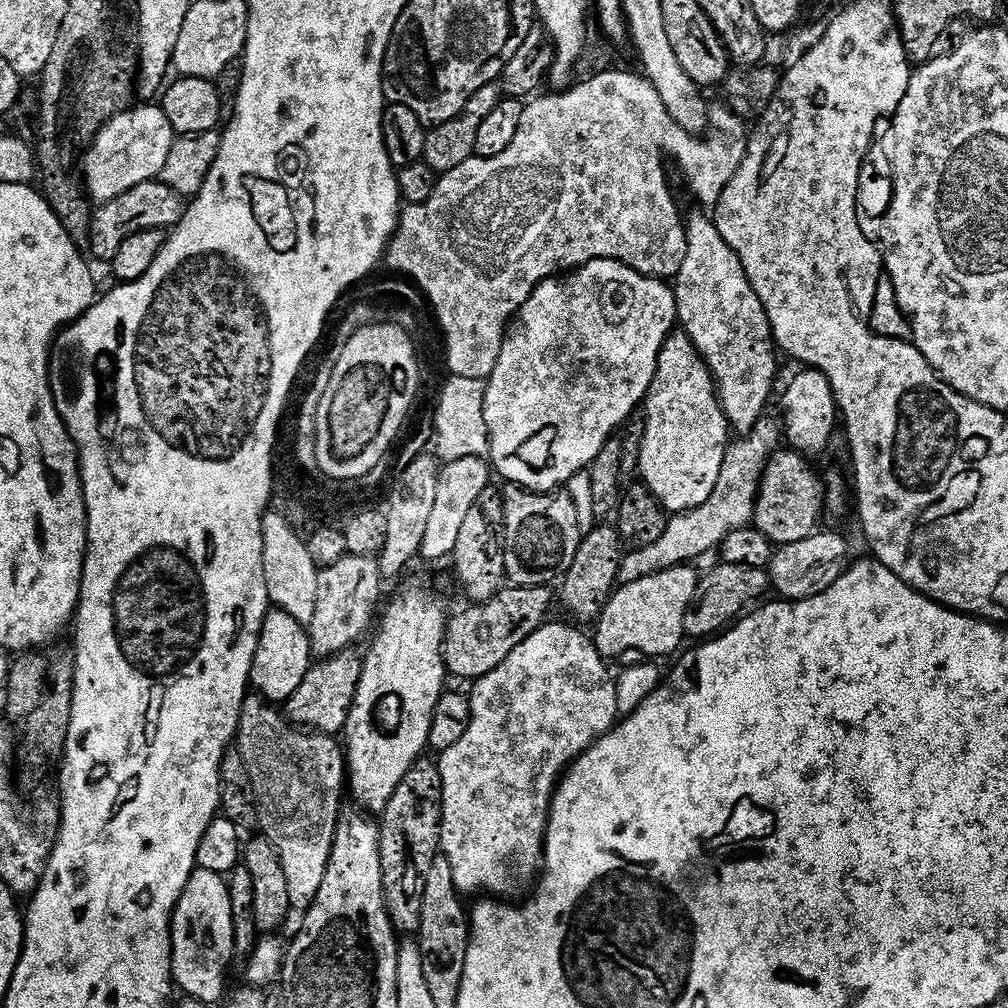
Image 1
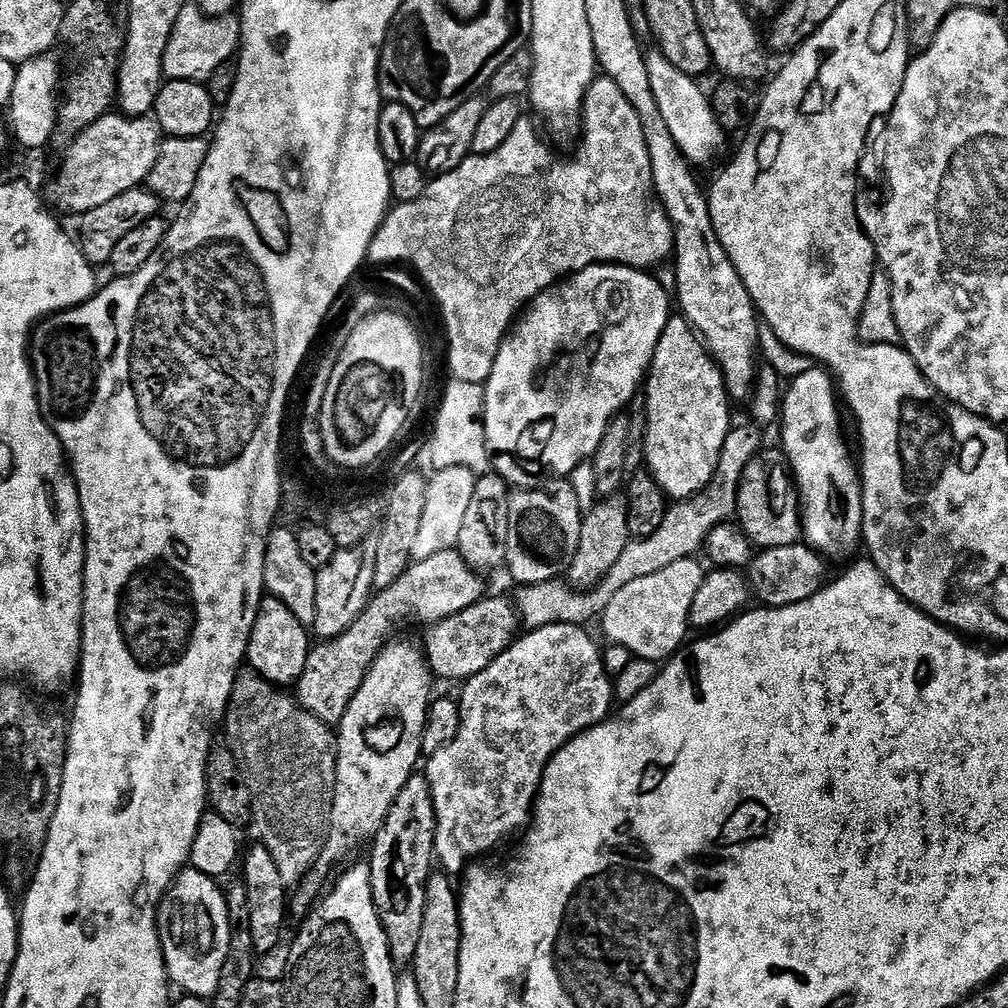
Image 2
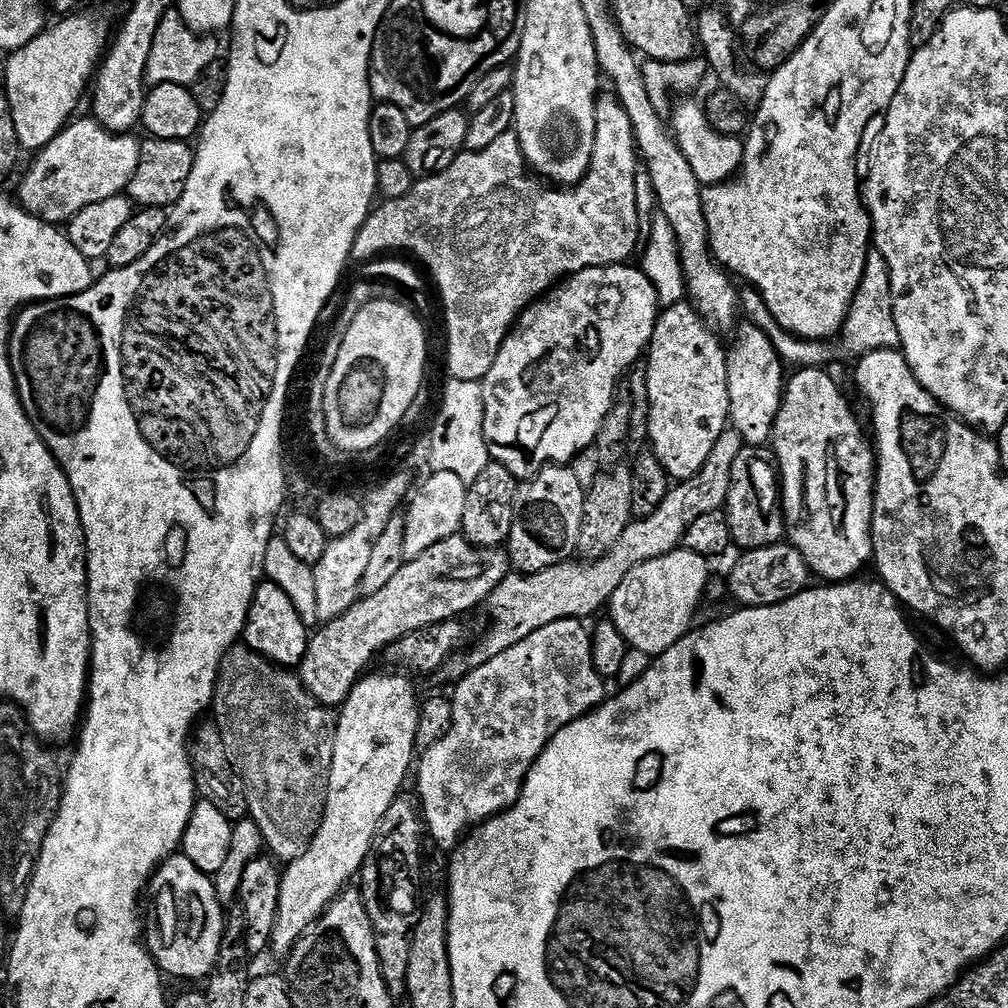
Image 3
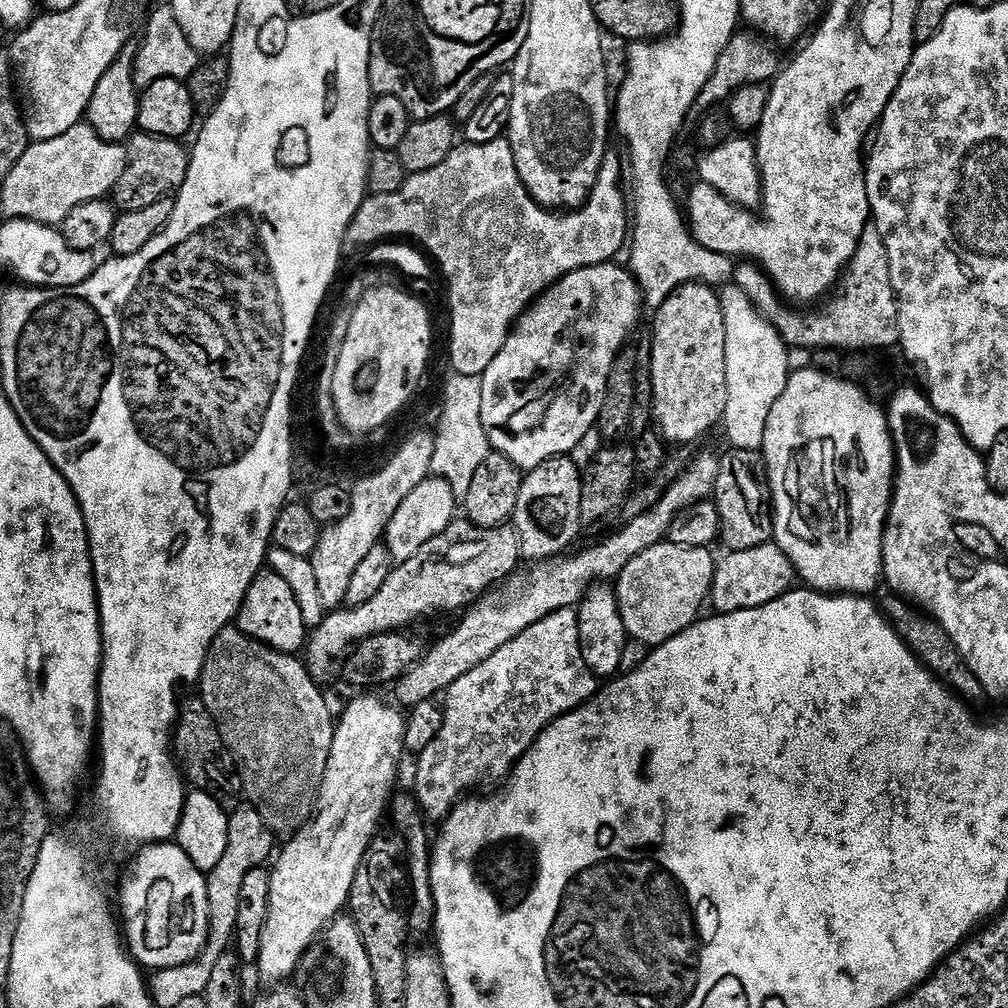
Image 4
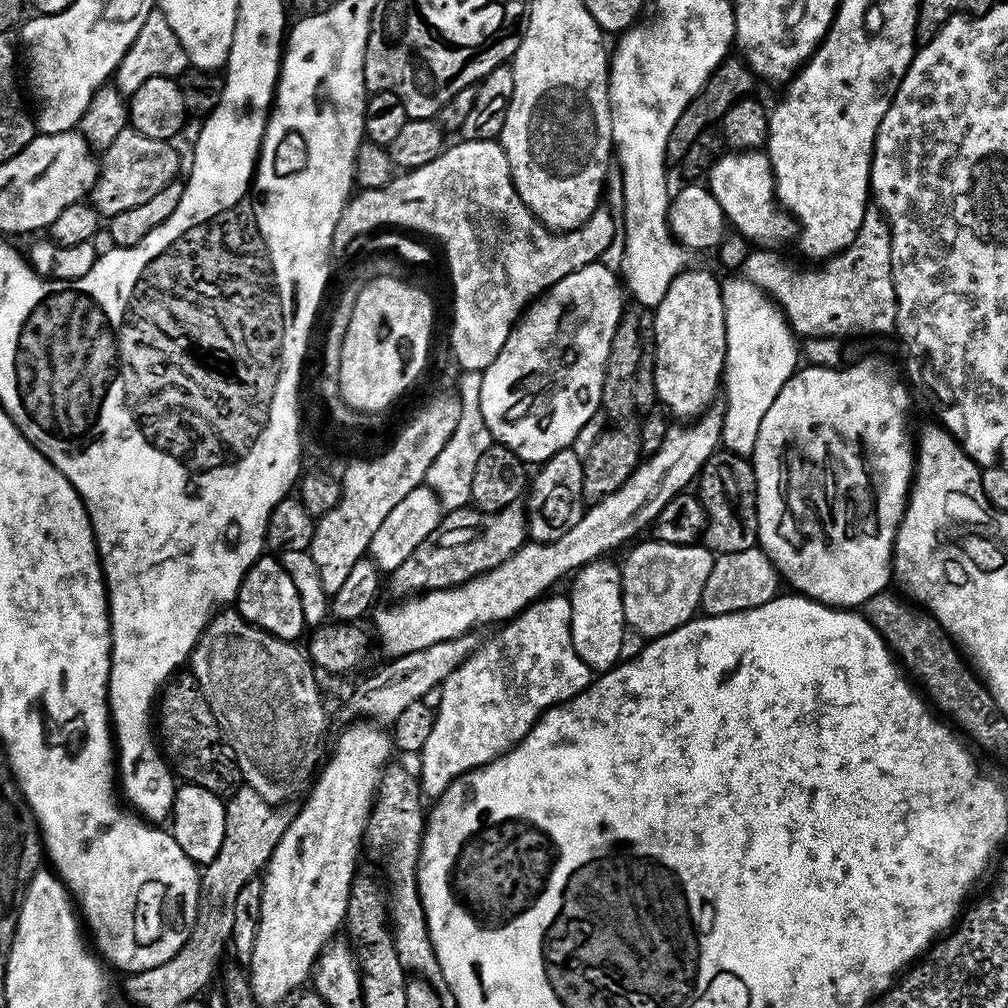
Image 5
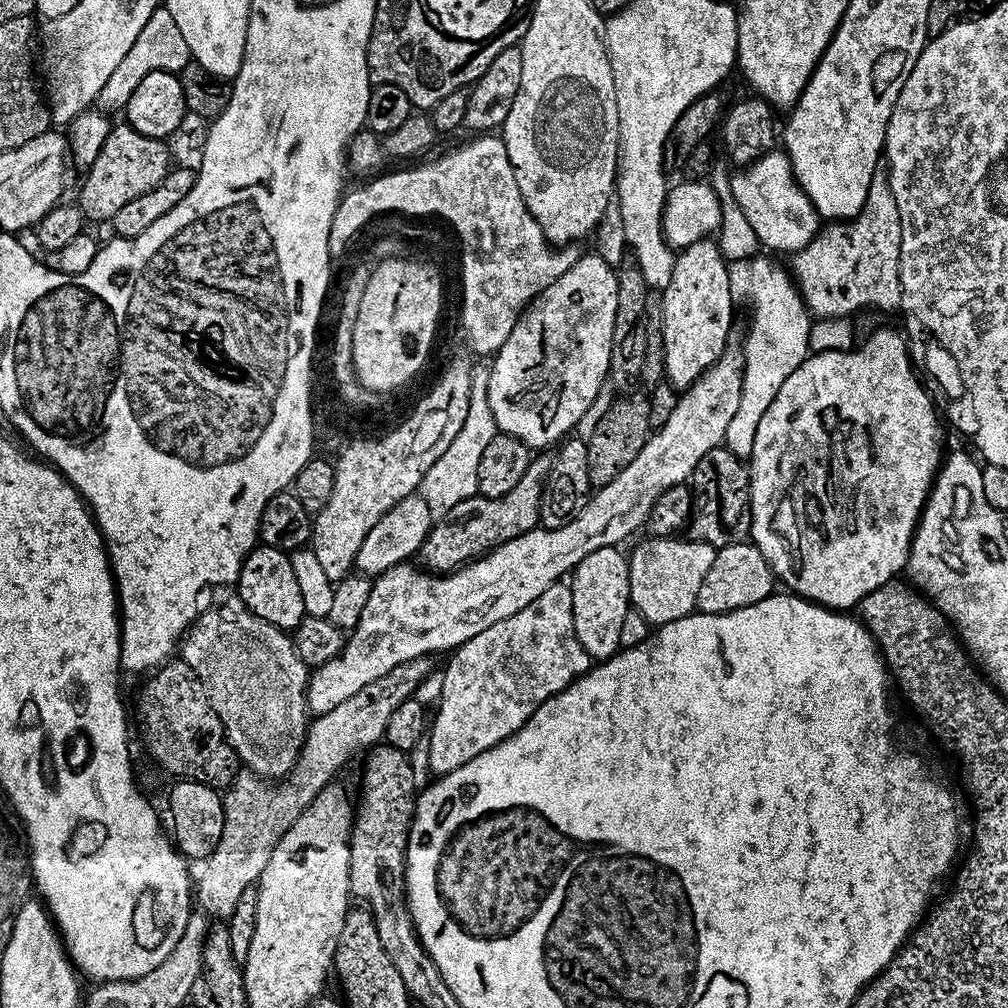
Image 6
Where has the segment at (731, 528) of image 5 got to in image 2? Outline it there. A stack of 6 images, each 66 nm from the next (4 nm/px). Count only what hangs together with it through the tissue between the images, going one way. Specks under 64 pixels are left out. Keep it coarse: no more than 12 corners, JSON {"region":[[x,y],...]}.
{"region":[[761,451],[735,519],[757,549],[799,544],[800,493],[783,451]]}

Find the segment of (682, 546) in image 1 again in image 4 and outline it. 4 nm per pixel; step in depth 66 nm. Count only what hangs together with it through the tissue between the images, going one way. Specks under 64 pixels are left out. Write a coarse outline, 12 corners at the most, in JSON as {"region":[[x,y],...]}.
{"region":[[702,453],[609,540],[484,598],[397,680],[410,710],[506,642],[665,543],[678,513],[715,493]]}

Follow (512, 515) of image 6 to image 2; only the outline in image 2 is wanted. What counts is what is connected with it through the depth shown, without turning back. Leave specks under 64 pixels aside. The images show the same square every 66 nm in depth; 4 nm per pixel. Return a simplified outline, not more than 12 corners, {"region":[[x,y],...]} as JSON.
{"region":[[459,551],[412,562],[294,685],[339,725],[403,620],[431,626],[483,599]]}

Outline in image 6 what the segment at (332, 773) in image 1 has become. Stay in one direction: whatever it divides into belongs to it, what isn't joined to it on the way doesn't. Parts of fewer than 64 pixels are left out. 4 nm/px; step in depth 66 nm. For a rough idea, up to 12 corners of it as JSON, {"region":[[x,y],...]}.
{"region":[[220,590],[182,641],[249,773],[293,775],[310,668]]}

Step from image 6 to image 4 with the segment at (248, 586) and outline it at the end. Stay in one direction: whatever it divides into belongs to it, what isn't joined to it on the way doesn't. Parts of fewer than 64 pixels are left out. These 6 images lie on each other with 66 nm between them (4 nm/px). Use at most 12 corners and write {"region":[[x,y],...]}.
{"region":[[271,570],[254,578],[238,627],[289,654],[310,630],[290,585]]}

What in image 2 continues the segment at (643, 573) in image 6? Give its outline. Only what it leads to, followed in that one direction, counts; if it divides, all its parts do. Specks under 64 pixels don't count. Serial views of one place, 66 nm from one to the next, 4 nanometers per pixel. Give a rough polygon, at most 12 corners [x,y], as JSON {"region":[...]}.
{"region":[[689,558],[626,582],[608,644],[664,662],[690,636],[706,568]]}

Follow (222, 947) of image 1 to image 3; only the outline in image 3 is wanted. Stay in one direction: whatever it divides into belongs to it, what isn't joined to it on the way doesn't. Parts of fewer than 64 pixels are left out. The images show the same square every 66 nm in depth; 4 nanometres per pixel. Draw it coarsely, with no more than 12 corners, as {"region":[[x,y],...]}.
{"region":[[173,854],[146,889],[146,943],[165,977],[203,981],[226,908]]}

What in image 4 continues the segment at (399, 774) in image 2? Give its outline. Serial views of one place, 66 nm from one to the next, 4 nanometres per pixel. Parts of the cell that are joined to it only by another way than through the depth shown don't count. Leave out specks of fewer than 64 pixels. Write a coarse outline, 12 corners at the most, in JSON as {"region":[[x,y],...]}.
{"region":[[380,696],[339,713],[316,815],[279,849],[268,986],[349,907],[406,756]]}

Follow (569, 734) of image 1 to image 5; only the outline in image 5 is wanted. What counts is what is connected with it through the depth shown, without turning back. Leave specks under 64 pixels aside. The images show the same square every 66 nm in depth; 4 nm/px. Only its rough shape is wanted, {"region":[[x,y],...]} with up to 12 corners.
{"region":[[549,595],[454,670],[425,797],[513,752],[594,674]]}

